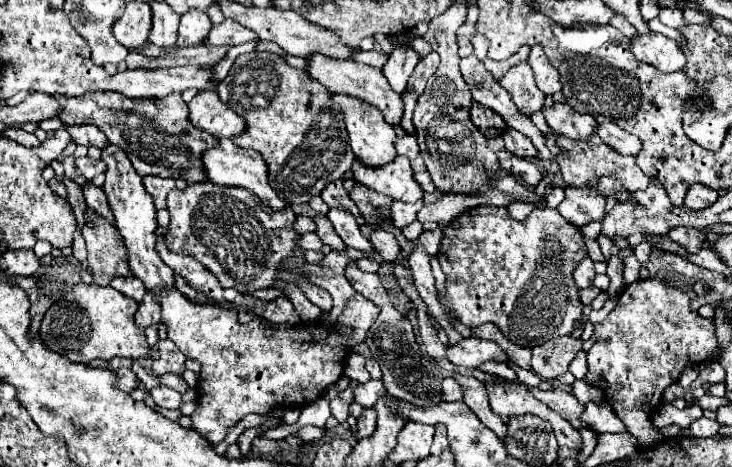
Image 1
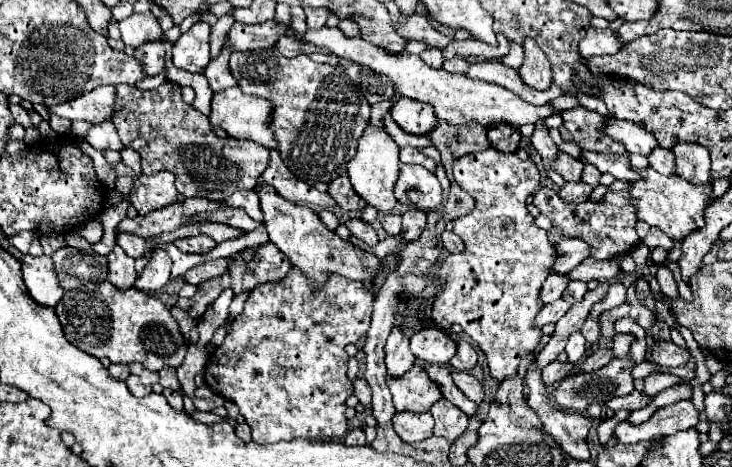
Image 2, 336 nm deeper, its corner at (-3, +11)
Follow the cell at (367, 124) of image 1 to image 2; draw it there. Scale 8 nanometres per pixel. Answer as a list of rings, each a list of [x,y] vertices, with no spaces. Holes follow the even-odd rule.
[[[367,126],[361,140],[355,158],[347,164],[347,176],[353,186],[353,190],[377,212],[389,214],[397,206],[397,198],[393,194],[393,186],[399,178],[399,146],[393,142],[393,138],[385,130],[377,130]]]

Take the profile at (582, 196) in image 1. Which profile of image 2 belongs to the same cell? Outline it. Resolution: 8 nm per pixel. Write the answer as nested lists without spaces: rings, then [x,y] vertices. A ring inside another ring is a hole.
[[[579,182],[579,184],[565,184],[561,190],[559,190],[559,196],[565,200],[565,202],[573,202],[573,204],[579,204],[579,202],[587,202],[589,200],[589,194],[591,194],[591,186],[585,184],[585,182]]]

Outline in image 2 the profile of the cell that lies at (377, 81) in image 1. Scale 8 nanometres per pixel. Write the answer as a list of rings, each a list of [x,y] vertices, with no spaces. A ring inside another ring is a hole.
[[[401,98],[391,108],[393,120],[407,132],[415,136],[429,136],[437,126],[439,120],[429,104],[415,102],[411,98]]]

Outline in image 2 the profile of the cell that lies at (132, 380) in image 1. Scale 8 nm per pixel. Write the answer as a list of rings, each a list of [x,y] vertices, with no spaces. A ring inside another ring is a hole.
[[[129,376],[129,378],[125,380],[125,384],[127,384],[129,392],[131,392],[133,396],[137,396],[137,398],[143,398],[143,396],[147,396],[147,394],[151,392],[149,386],[143,386],[143,384],[141,384],[139,376]]]

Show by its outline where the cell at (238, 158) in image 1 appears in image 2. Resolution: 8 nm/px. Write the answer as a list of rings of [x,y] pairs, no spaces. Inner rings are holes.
[[[259,186],[255,188],[255,192],[259,194],[261,200],[261,212],[265,216],[263,222],[267,226],[269,240],[289,258],[289,262],[295,268],[299,268],[305,274],[313,290],[319,290],[329,280],[331,274],[345,276],[347,280],[365,282],[373,280],[385,268],[375,254],[359,246],[353,246],[351,242],[341,240],[335,232],[327,230],[327,226],[317,218],[317,214],[311,208],[287,202],[271,186]]]

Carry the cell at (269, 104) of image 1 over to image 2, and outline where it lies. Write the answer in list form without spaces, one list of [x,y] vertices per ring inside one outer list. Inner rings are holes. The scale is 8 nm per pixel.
[[[277,48],[267,50],[247,50],[247,52],[233,52],[229,60],[229,68],[233,78],[237,78],[239,88],[245,94],[267,98],[275,104],[273,116],[271,116],[271,128],[275,132],[275,138],[279,140],[279,150],[285,166],[303,182],[309,186],[317,182],[329,184],[335,180],[335,176],[341,176],[347,172],[347,162],[355,156],[357,142],[369,122],[371,106],[365,100],[365,96],[351,84],[351,78],[341,72],[339,68],[333,68],[329,64],[317,64],[309,60],[307,56],[283,56]]]

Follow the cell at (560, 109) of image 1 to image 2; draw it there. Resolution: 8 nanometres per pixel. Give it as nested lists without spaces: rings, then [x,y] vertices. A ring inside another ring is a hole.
[[[611,116],[607,118],[607,134],[615,136],[615,140],[623,142],[627,152],[631,154],[641,154],[649,156],[659,144],[651,132],[645,128],[639,128],[635,122],[625,122],[625,120],[613,120]]]

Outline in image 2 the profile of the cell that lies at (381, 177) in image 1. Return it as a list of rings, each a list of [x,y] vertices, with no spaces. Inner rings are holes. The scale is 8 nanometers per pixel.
[[[413,164],[401,166],[399,180],[395,184],[395,196],[401,204],[419,210],[435,210],[443,200],[441,194],[441,184],[433,172]]]

